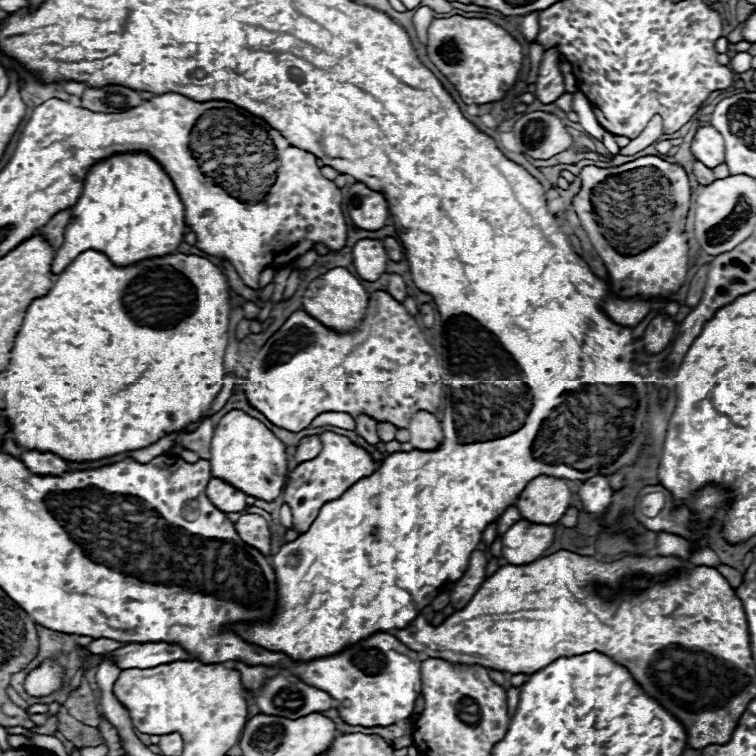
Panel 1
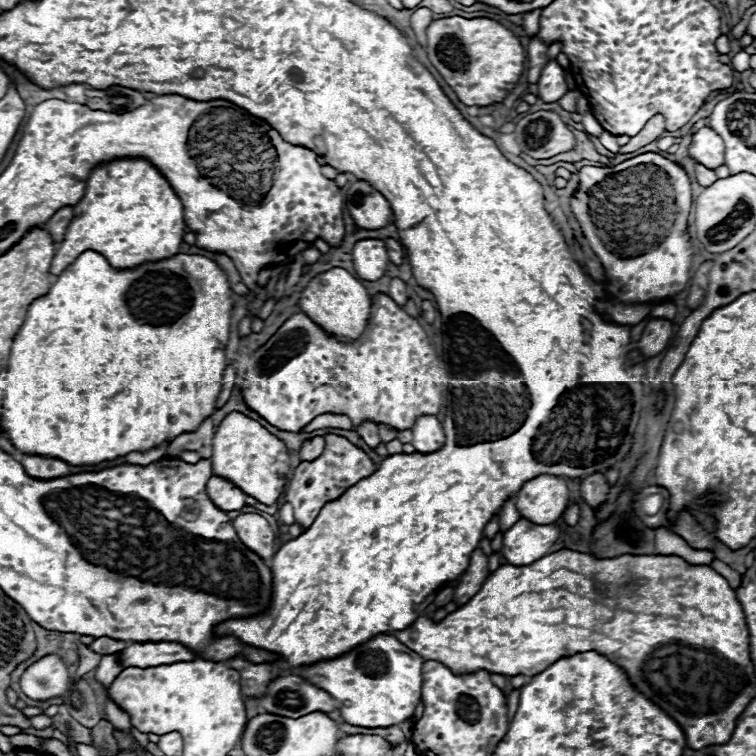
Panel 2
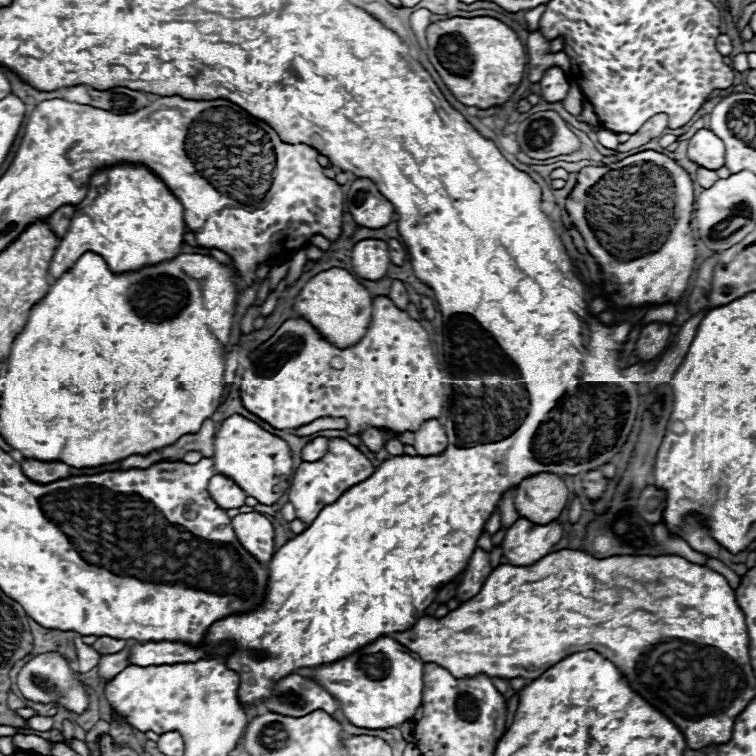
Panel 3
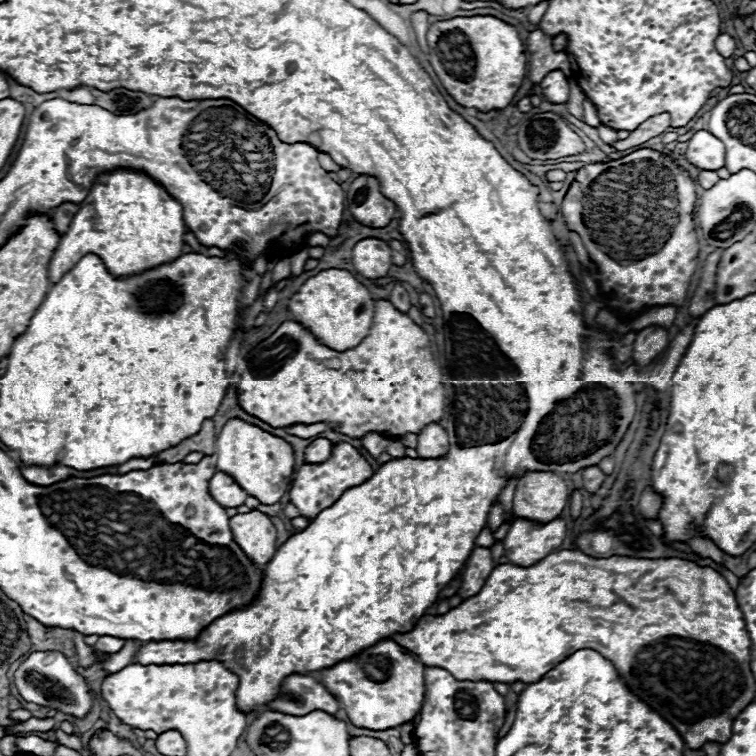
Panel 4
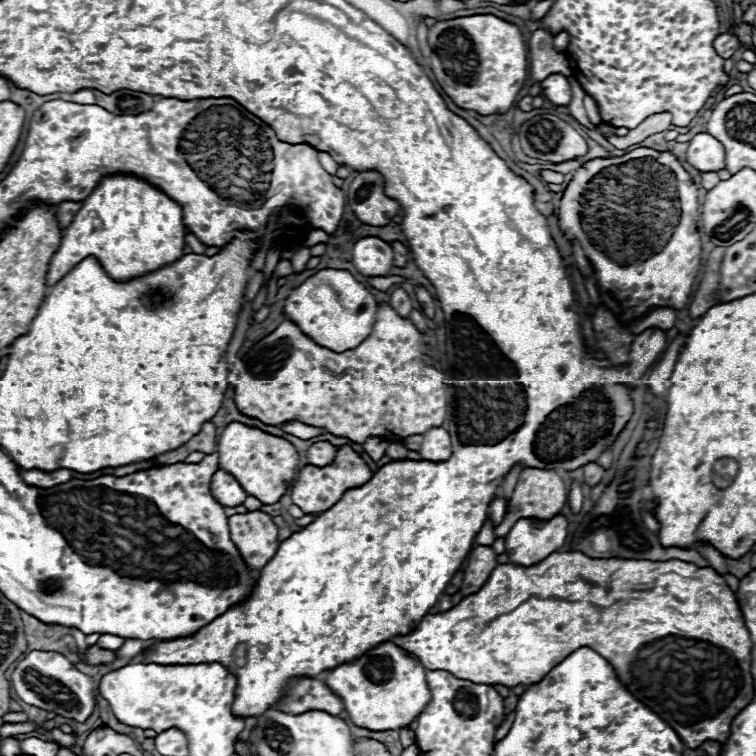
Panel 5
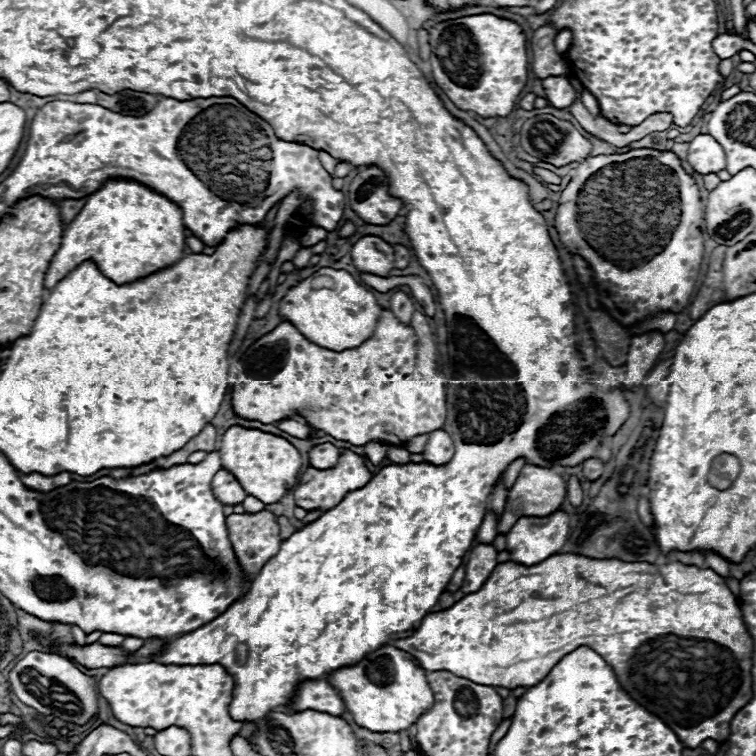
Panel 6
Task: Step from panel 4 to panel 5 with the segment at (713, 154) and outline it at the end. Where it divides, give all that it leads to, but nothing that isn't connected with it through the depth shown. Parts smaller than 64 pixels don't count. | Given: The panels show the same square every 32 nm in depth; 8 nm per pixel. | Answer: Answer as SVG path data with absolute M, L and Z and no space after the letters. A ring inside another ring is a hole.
M698 132L688 142L686 160L700 172L718 172L724 168L724 146L708 132Z

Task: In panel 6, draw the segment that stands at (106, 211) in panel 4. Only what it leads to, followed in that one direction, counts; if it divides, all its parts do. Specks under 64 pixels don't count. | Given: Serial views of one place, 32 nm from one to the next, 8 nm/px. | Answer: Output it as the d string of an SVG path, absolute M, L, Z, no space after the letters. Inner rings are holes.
M116 178L116 180L106 180L96 192L92 192L84 204L84 208L76 214L76 218L64 228L62 234L62 244L56 250L56 254L50 260L50 266L46 270L44 286L54 288L66 272L72 272L82 260L94 260L98 268L102 268L104 276L110 276L116 284L128 284L130 280L138 280L142 276L148 276L150 272L168 268L170 264L178 262L184 256L186 248L186 226L182 222L182 210L178 204L168 200L164 194L136 182L136 180L126 180L126 178Z

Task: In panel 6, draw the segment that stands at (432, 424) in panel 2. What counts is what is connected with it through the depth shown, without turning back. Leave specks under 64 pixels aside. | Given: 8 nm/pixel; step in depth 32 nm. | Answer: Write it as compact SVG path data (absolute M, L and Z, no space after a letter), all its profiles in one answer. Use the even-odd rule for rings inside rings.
M442 428L430 432L422 456L424 456L426 462L432 462L432 464L446 464L446 462L454 456L454 444L452 444L450 434L444 432Z

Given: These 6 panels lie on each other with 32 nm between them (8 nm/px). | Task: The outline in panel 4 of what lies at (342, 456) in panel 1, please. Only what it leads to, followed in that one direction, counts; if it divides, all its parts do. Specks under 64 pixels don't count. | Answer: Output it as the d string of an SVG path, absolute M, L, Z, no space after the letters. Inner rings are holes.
M338 442L332 444L332 454L326 462L322 464L302 464L292 480L290 486L290 502L300 510L300 516L314 520L324 508L332 506L348 488L358 486L362 482L366 482L372 476L372 466L368 464L368 460L348 442Z

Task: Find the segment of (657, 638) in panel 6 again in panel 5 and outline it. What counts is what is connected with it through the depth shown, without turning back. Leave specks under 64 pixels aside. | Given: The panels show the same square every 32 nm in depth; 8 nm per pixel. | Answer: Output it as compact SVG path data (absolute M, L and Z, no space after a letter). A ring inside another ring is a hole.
M552 552L546 560L542 560L542 564L534 564L530 568L516 566L516 564L498 564L494 568L494 572L490 574L490 578L486 580L486 584L474 596L466 596L458 606L454 606L444 613L426 614L420 620L418 628L414 628L414 632L410 632L410 636L394 636L392 642L398 644L400 648L408 650L410 654L414 654L422 662L424 668L448 670L450 674L454 674L462 680L474 680L474 682L482 682L482 684L504 684L508 688L512 688L516 684L530 686L530 684L540 682L568 654L572 654L574 650L578 650L582 646L588 646L588 648L596 650L600 656L604 656L614 666L618 678L622 680L626 690L634 698L638 698L642 704L646 704L652 712L656 712L664 722L668 722L678 732L678 736L682 738L682 742L688 748L698 748L706 740L726 742L730 736L730 724L732 724L734 716L746 704L750 704L750 700L754 698L754 678L750 672L752 640L746 630L746 624L744 624L744 618L742 618L742 612L740 612L740 606L736 602L734 592L726 584L724 576L720 576L714 568L698 568L696 564L682 562L682 560L666 560L666 562L618 560L618 558L606 560L606 558L590 558L582 552Z

